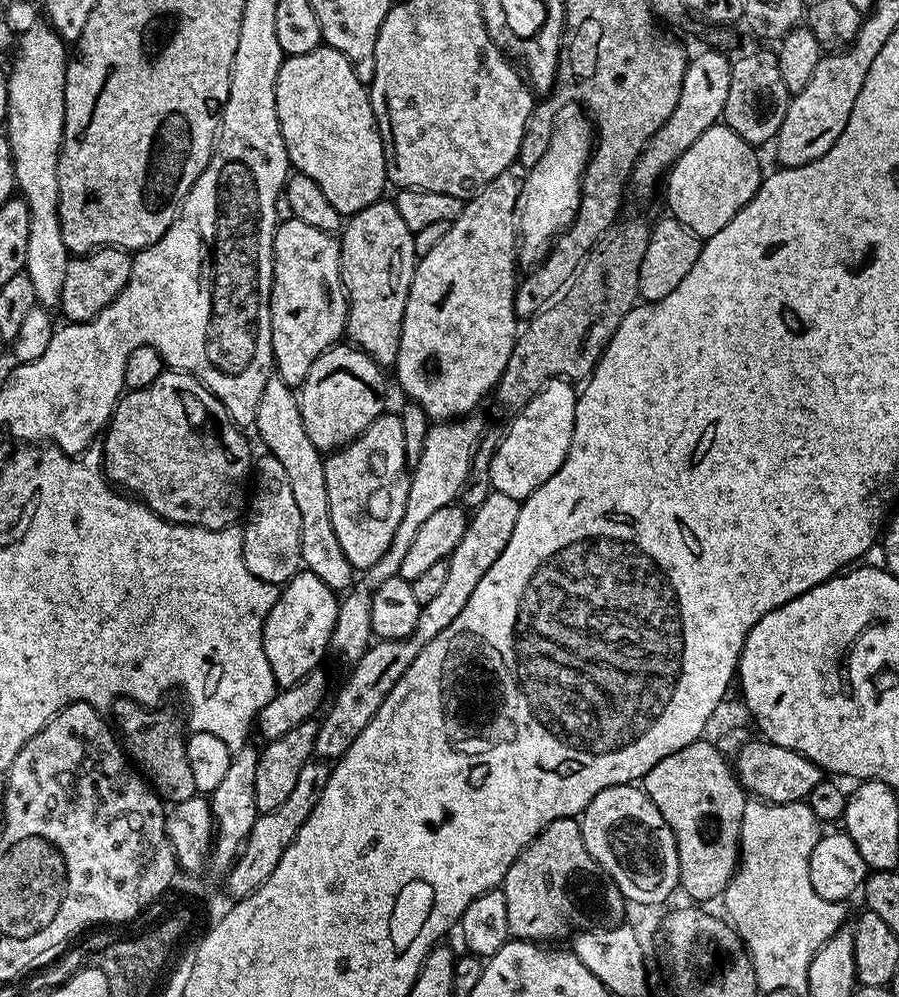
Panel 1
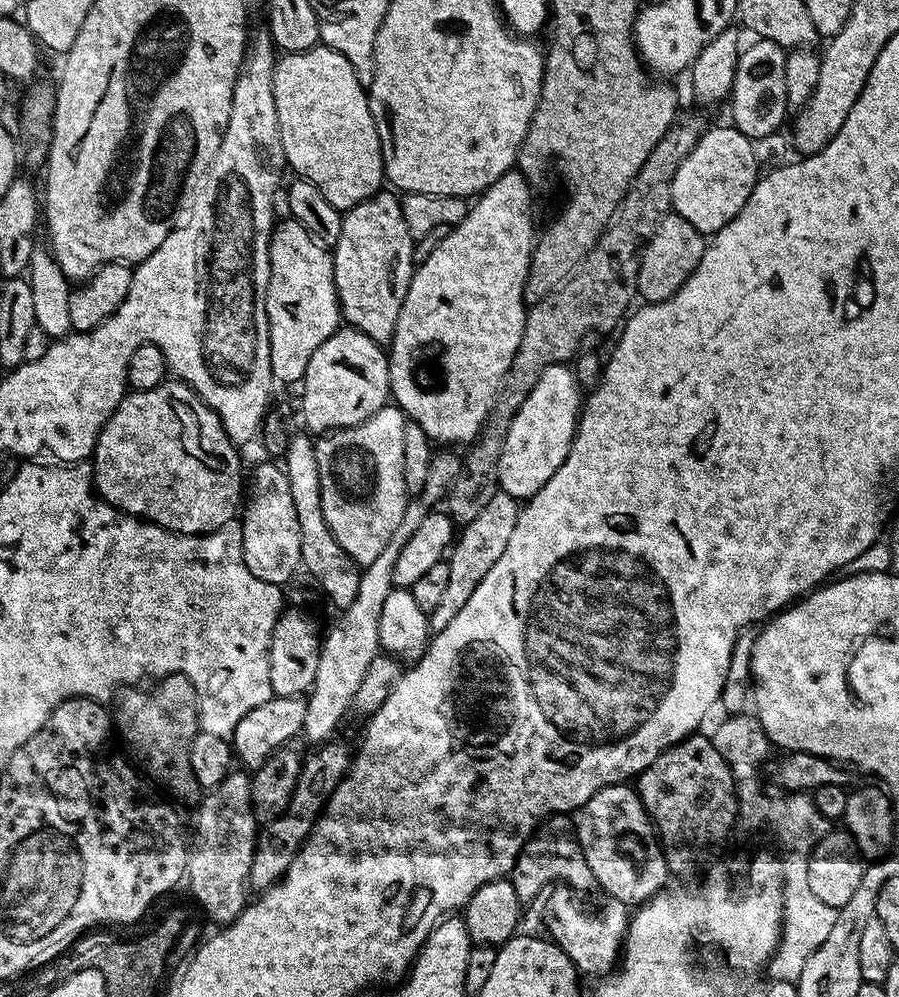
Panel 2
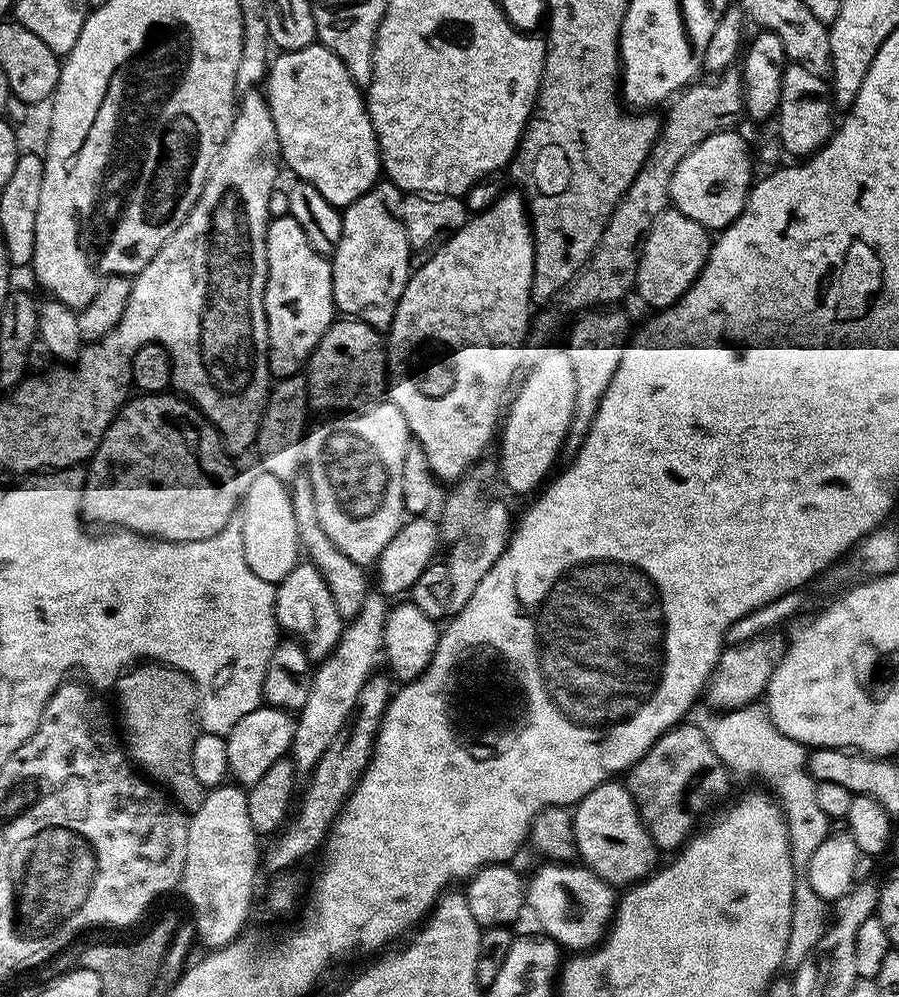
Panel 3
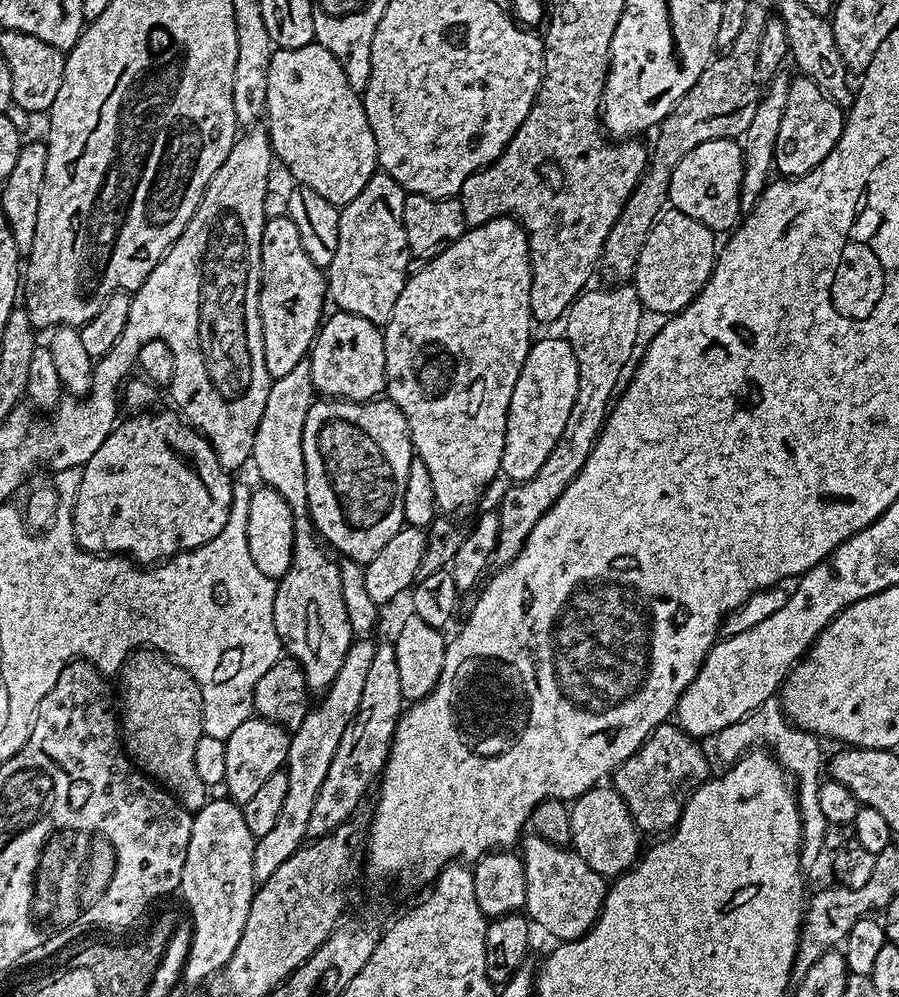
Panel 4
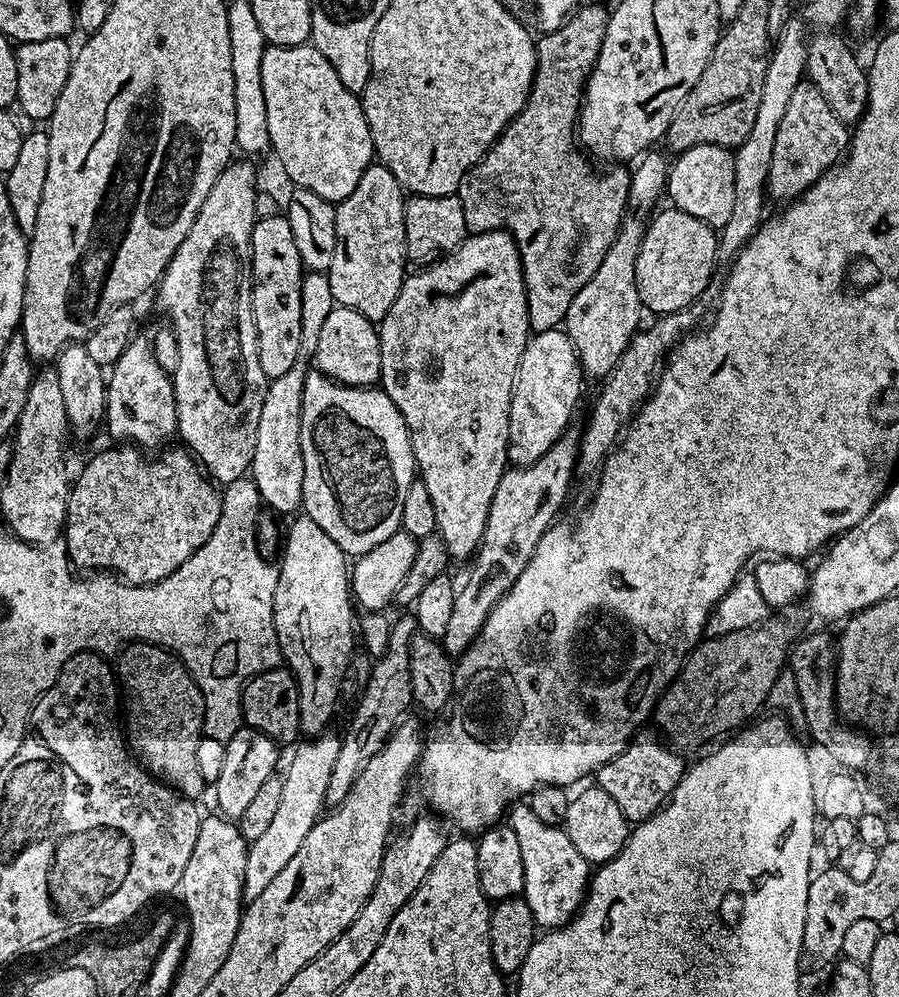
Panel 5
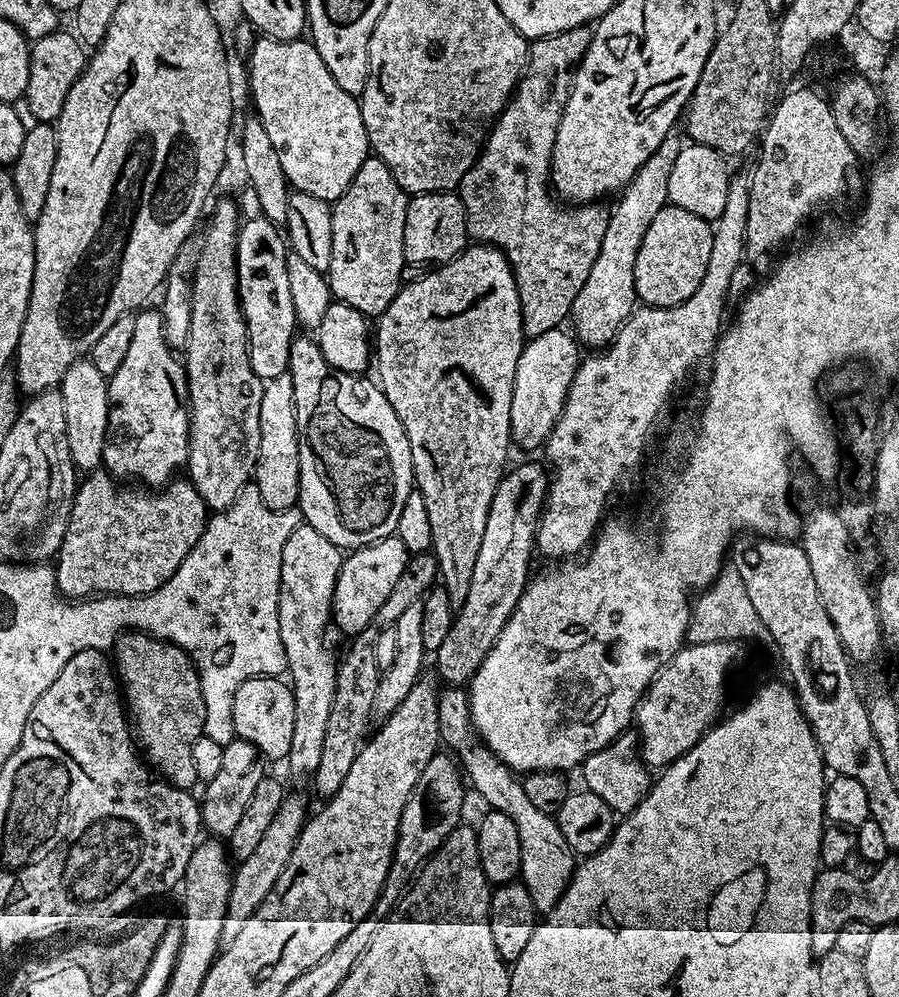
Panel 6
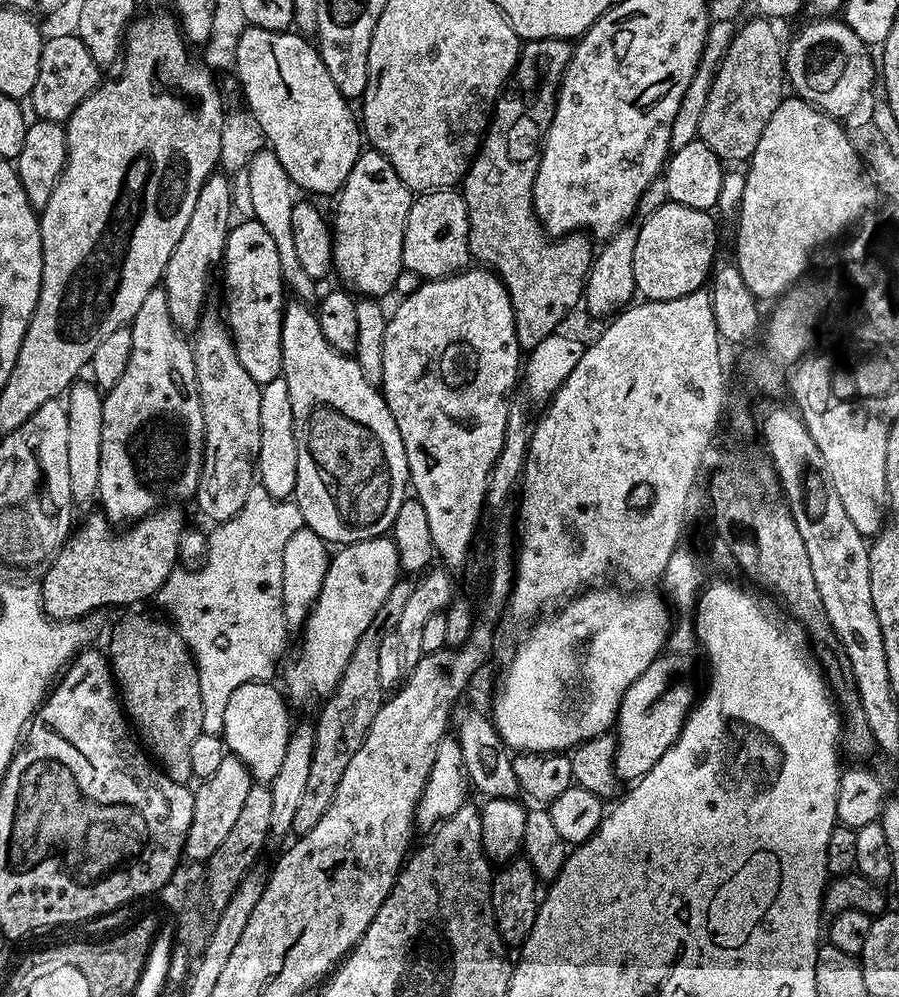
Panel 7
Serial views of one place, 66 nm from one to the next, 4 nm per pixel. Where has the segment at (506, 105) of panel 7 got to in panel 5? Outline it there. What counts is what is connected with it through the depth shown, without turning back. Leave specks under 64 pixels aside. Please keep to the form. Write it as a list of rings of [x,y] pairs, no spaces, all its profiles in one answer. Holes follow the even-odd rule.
[[[585,3],[576,9],[557,32],[545,32],[536,40],[536,73],[532,79],[532,89],[522,106],[522,110],[506,126],[506,130],[494,142],[492,149],[482,157],[475,166],[462,178],[458,193],[462,202],[462,214],[466,218],[466,226],[470,230],[503,230],[509,232],[520,251],[520,261],[524,271],[524,285],[528,299],[528,327],[533,333],[545,332],[551,328],[560,328],[570,309],[570,302],[574,296],[593,278],[598,266],[610,250],[615,236],[619,232],[623,216],[628,211],[628,195],[632,173],[624,166],[608,166],[605,172],[595,172],[592,169],[593,161],[578,147],[578,117],[580,105],[584,98],[584,87],[588,85],[588,75],[592,73],[594,62],[598,58],[598,50],[602,50],[602,38],[606,38],[606,26],[610,15],[606,7],[599,8],[596,4]]]

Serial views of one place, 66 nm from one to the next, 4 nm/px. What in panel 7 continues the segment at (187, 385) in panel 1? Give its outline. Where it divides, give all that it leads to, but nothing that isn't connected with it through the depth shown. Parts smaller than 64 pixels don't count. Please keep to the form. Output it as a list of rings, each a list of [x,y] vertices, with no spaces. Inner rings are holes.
[[[176,506],[159,508],[135,521],[127,530],[117,530],[103,514],[90,517],[81,528],[79,525],[64,541],[56,561],[39,581],[47,616],[51,620],[74,620],[111,604],[140,606],[143,600],[151,601],[166,578],[178,568],[176,559],[184,540],[184,516],[180,510]]]

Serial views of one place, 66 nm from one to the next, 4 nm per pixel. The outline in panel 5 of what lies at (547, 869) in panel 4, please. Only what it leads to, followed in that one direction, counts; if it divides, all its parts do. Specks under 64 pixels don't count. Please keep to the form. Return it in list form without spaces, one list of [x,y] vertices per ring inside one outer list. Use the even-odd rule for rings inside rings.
[[[527,802],[511,805],[506,816],[508,827],[514,830],[518,846],[522,850],[522,866],[526,869],[524,901],[530,906],[537,925],[551,930],[569,924],[580,911],[590,883],[590,865],[582,854],[578,854],[574,842],[570,842],[563,827],[546,825]]]

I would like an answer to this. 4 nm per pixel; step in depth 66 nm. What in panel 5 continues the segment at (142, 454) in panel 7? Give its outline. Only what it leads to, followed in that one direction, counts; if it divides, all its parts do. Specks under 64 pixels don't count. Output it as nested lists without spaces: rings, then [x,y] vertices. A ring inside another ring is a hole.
[[[133,335],[126,350],[122,350],[122,358],[107,373],[104,414],[108,432],[116,439],[113,441],[127,442],[144,450],[159,449],[178,432],[176,395],[170,373],[162,370],[154,359],[149,337],[140,335]]]

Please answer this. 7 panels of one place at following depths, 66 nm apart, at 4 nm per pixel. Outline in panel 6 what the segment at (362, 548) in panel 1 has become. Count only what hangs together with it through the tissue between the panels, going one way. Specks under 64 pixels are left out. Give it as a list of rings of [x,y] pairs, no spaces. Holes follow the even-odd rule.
[[[297,335],[292,341],[290,348],[290,358],[288,359],[288,372],[291,373],[294,384],[294,400],[297,418],[297,440],[298,440],[298,462],[301,463],[300,472],[300,498],[298,507],[303,523],[314,526],[314,530],[318,530],[318,534],[326,534],[326,538],[330,538],[330,542],[334,542],[342,550],[355,550],[364,548],[368,544],[378,542],[382,538],[393,535],[398,526],[398,517],[402,514],[402,506],[406,506],[406,498],[414,491],[414,477],[412,475],[412,459],[410,458],[410,442],[406,438],[406,430],[402,426],[402,422],[398,418],[398,414],[394,414],[394,406],[390,406],[390,402],[386,398],[383,388],[379,383],[363,380],[363,375],[354,372],[343,372],[334,366],[330,366],[330,362],[326,362],[326,358],[322,354],[322,350],[317,346],[315,339],[306,337],[307,335]]]

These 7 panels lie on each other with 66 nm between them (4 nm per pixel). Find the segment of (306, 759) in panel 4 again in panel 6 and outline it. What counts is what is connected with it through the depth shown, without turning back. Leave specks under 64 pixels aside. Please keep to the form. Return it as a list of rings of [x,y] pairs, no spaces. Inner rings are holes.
[[[292,794],[285,795],[282,806],[278,810],[278,814],[274,814],[274,818],[270,821],[262,842],[258,842],[258,846],[252,851],[250,858],[239,861],[238,867],[232,873],[230,898],[220,935],[221,945],[234,942],[234,938],[238,938],[242,926],[246,926],[250,914],[254,914],[254,910],[258,910],[258,906],[262,906],[262,902],[266,902],[266,894],[270,894],[270,890],[274,890],[274,882],[278,882],[282,870],[286,870],[286,862],[290,862],[290,854],[294,850],[296,839],[299,838],[300,831],[303,830],[309,816],[310,811],[308,812],[302,797],[292,796]]]

